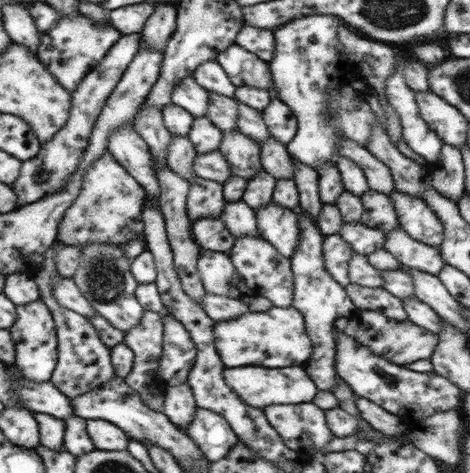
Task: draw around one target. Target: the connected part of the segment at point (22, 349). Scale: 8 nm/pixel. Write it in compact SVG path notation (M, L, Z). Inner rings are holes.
M41 300L15 305L17 317L9 328L15 344L15 363L25 379L48 382L57 365L57 330L51 310Z

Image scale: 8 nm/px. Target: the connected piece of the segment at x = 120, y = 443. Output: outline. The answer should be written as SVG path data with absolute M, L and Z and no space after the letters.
M87 420L86 428L98 450L126 450L132 439L124 430L106 420Z

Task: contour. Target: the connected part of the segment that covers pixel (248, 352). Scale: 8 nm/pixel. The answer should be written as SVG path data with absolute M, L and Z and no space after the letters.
M271 307L265 312L246 311L233 319L215 322L213 339L225 367L286 368L302 365L313 351L304 315L292 307Z

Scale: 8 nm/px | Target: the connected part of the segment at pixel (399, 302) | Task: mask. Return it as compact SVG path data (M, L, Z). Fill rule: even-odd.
M353 283L344 286L356 308L362 311L381 312L388 318L409 321L403 307L403 300L383 288L368 288Z

